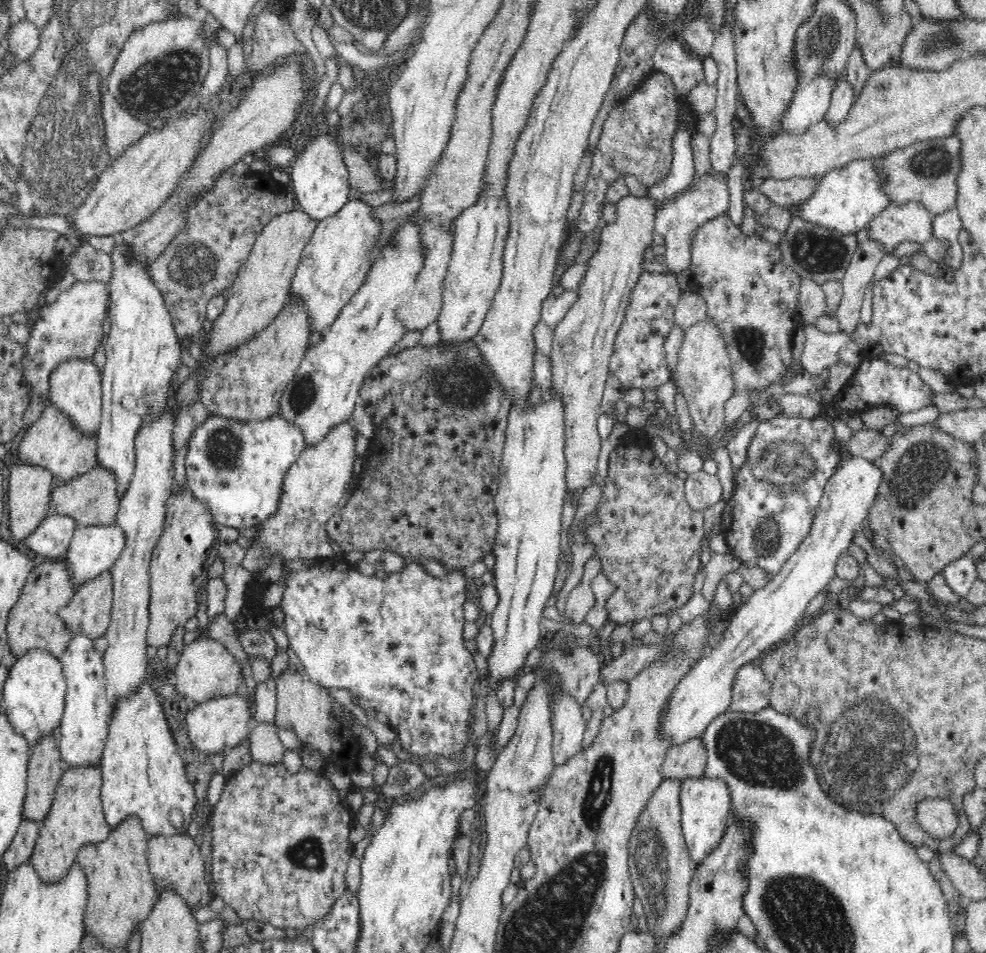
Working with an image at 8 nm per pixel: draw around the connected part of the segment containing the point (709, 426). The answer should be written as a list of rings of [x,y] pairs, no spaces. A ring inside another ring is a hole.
[[[706,320],[697,322],[684,330],[682,346],[674,357],[678,384],[688,402],[690,417],[695,429],[703,436],[716,436],[725,424],[726,401],[734,394],[733,372],[727,346],[716,325]]]

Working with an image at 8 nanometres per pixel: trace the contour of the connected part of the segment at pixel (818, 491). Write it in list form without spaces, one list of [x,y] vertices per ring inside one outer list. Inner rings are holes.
[[[779,415],[760,424],[754,441],[748,448],[746,463],[736,472],[733,496],[721,514],[722,534],[730,552],[747,566],[757,566],[776,575],[783,564],[808,539],[825,484],[841,463],[840,442],[834,428],[820,416],[812,420]],[[776,442],[790,442],[790,450],[804,444],[806,452],[816,460],[814,474],[802,484],[794,484],[786,494],[786,484],[772,486],[772,456],[778,460],[784,452]]]

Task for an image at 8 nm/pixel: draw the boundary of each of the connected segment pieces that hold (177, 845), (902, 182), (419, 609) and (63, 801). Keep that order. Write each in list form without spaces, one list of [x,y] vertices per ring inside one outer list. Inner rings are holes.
[[[187,832],[173,833],[172,836],[153,834],[148,839],[147,859],[151,874],[155,877],[157,892],[160,894],[163,886],[175,886],[175,892],[183,896],[183,900],[195,912],[201,896],[206,892],[204,876],[207,874],[204,855],[192,836]]]
[[[956,135],[933,137],[925,141],[917,141],[904,149],[896,149],[882,159],[882,168],[886,169],[887,196],[894,205],[906,202],[921,203],[937,215],[957,205],[958,175],[963,168],[962,140]]]
[[[333,556],[330,557],[323,557],[320,559],[304,559],[304,557],[300,557],[299,559],[288,559],[283,560],[283,563],[280,562],[280,576],[276,576],[276,580],[272,580],[272,583],[268,583],[267,586],[270,584],[276,584],[276,588],[280,588],[280,604],[276,604],[276,608],[282,608],[282,612],[284,612],[284,622],[283,622],[283,631],[285,635],[289,638],[289,646],[294,650],[296,656],[300,659],[300,662],[304,665],[305,674],[309,677],[309,680],[321,687],[326,689],[335,689],[337,691],[343,692],[345,694],[352,695],[352,700],[354,700],[354,704],[360,708],[360,710],[365,710],[368,707],[375,708],[376,711],[382,711],[388,716],[390,720],[390,727],[391,729],[397,733],[397,742],[398,745],[401,745],[404,751],[410,752],[413,755],[421,756],[421,755],[435,755],[441,754],[442,756],[451,759],[451,756],[456,752],[462,752],[466,746],[468,740],[468,730],[471,730],[472,724],[471,721],[474,720],[474,715],[470,713],[472,709],[472,690],[474,690],[474,683],[479,679],[478,670],[476,669],[476,664],[474,663],[474,659],[472,659],[472,653],[470,653],[466,649],[466,645],[464,645],[465,638],[462,636],[462,629],[465,622],[464,616],[464,609],[463,604],[464,601],[469,600],[468,593],[466,593],[466,586],[468,586],[468,576],[460,571],[450,571],[444,577],[435,577],[428,573],[427,569],[424,568],[423,564],[420,564],[420,560],[417,561],[416,559],[406,558],[406,564],[403,566],[403,569],[400,569],[396,574],[390,574],[388,576],[386,574],[386,578],[384,580],[378,580],[376,576],[364,576],[358,570],[352,570],[352,568],[348,568],[348,564],[341,560],[336,560]]]
[[[100,762],[88,765],[70,765],[61,773],[56,785],[48,814],[40,822],[30,861],[44,882],[54,882],[65,877],[68,869],[76,862],[81,845],[103,841],[109,835],[110,825],[104,818],[101,799],[102,771]]]

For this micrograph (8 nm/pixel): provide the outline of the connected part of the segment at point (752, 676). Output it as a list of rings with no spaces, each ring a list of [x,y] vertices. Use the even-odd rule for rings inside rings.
[[[758,663],[743,664],[737,672],[729,710],[750,713],[770,704],[771,685]]]

